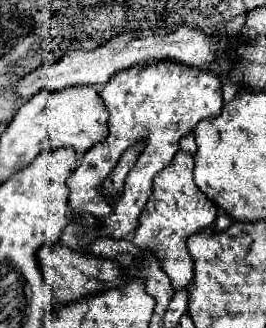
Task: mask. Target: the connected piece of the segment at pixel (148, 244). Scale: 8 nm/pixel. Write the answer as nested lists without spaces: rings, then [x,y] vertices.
[[[177,151],[171,165],[161,169],[153,179],[153,193],[139,217],[139,227],[133,235],[137,247],[151,249],[169,275],[175,289],[183,289],[193,279],[193,257],[187,251],[187,239],[199,229],[213,225],[217,219],[217,205],[209,201],[193,181],[193,155]]]

